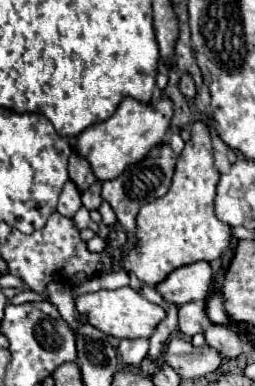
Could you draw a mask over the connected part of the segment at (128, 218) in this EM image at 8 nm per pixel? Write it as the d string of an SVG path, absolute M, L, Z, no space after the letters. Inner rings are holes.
M161 143L161 145L153 147L139 163L131 163L117 179L111 179L111 181L103 183L101 197L103 197L103 201L107 201L113 207L119 225L127 233L131 233L135 229L135 217L137 217L141 205L151 203L153 199L159 199L161 195L165 195L169 191L175 161L177 161L177 155L173 153L173 149L167 143Z

